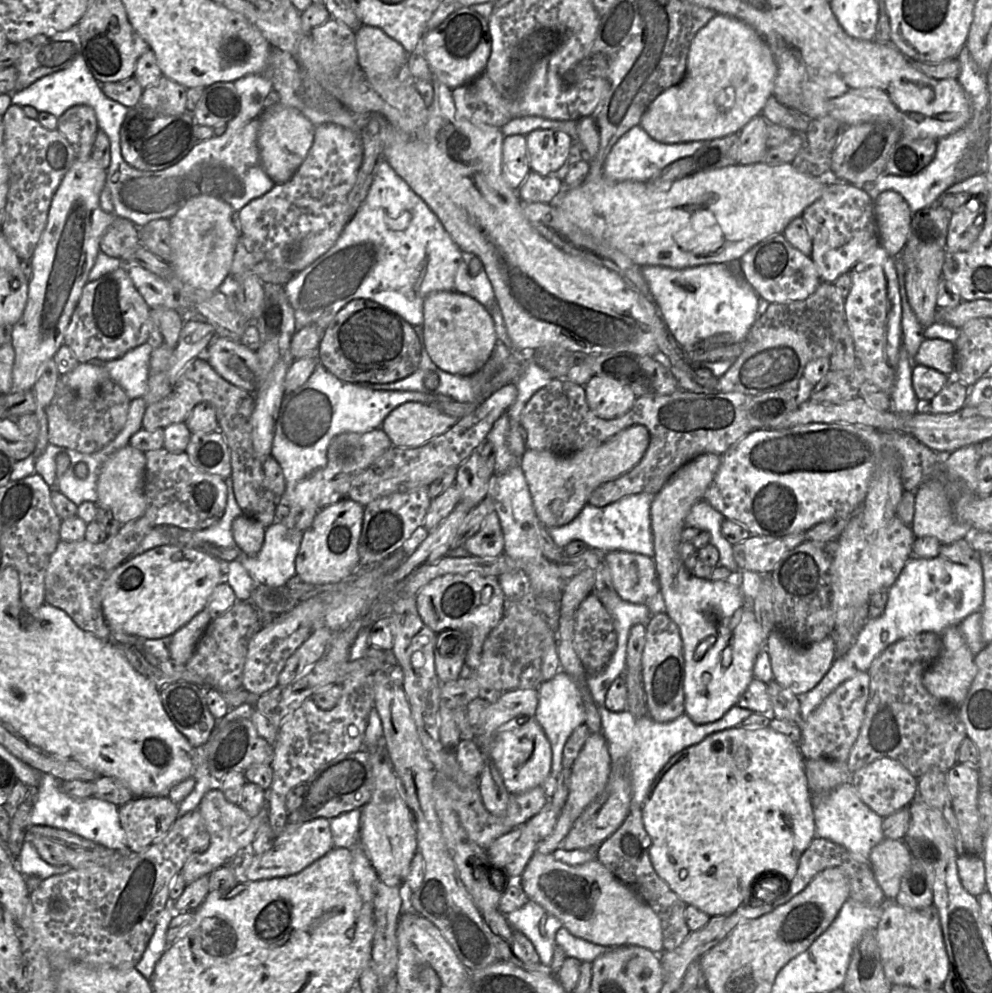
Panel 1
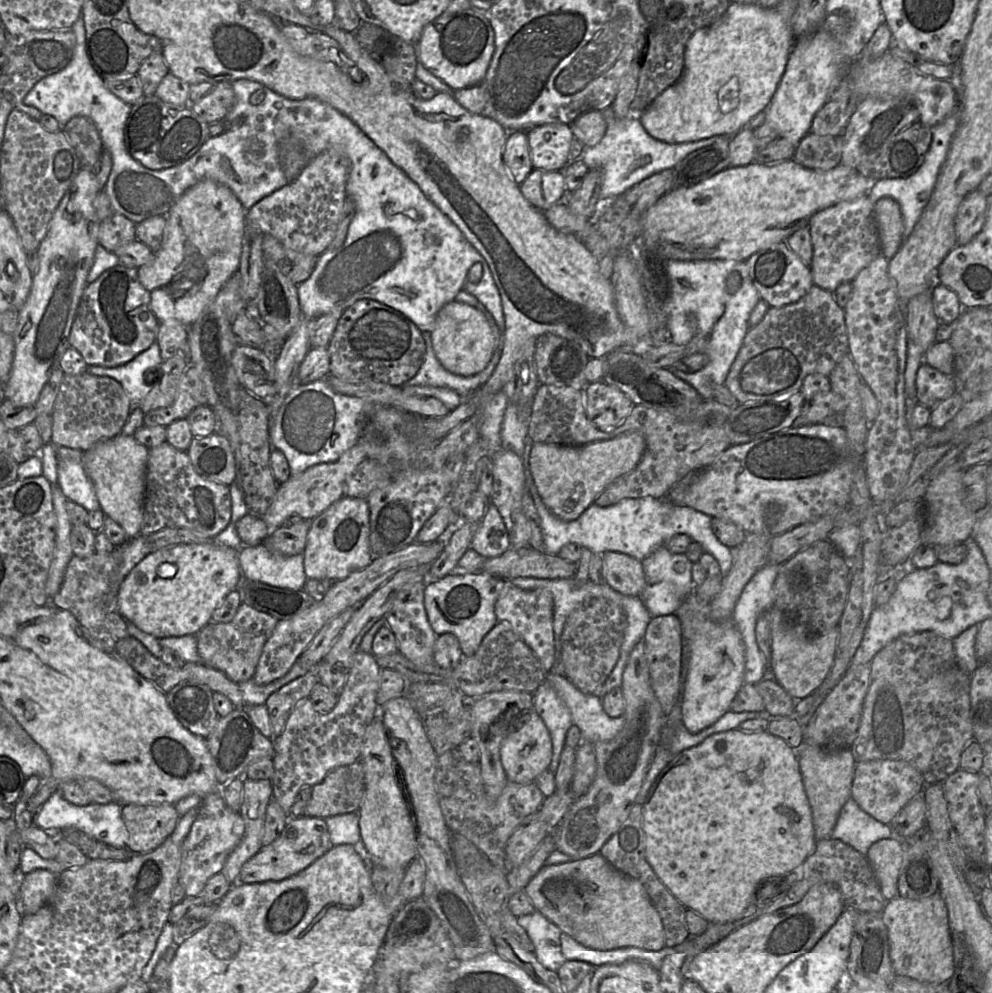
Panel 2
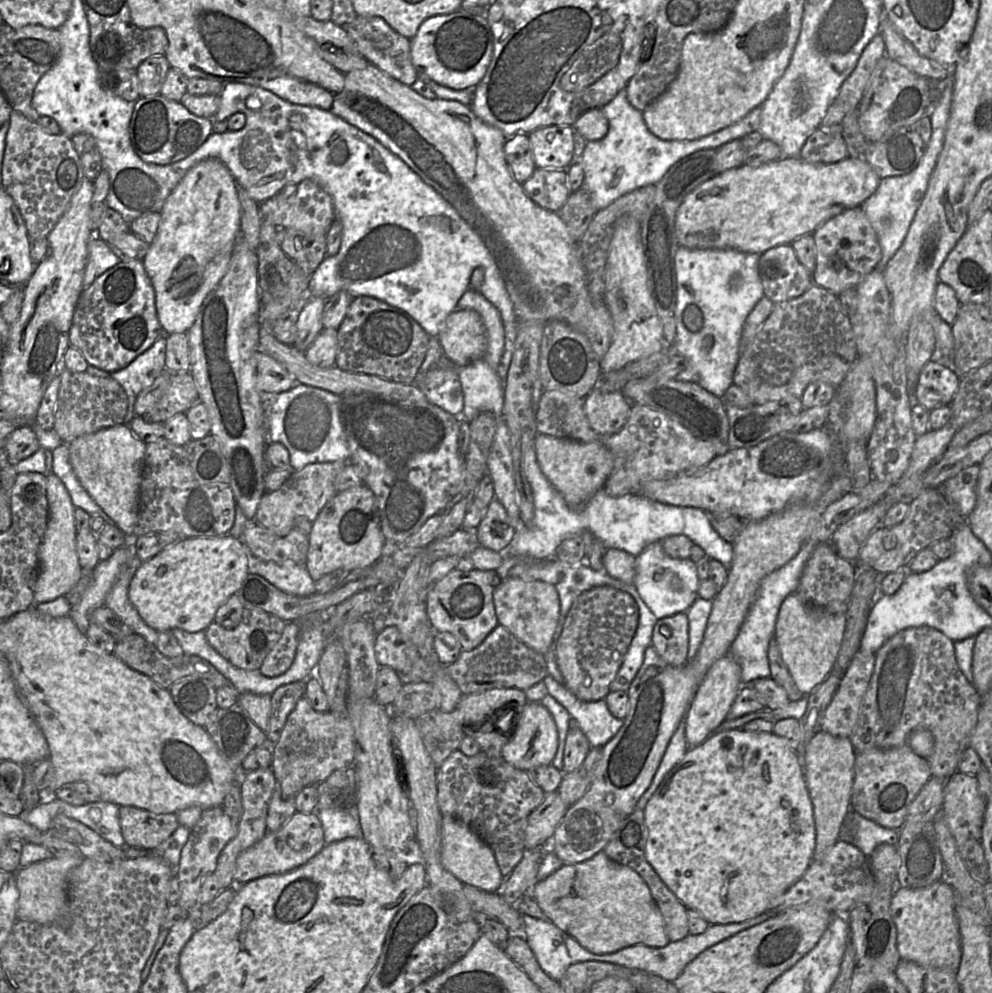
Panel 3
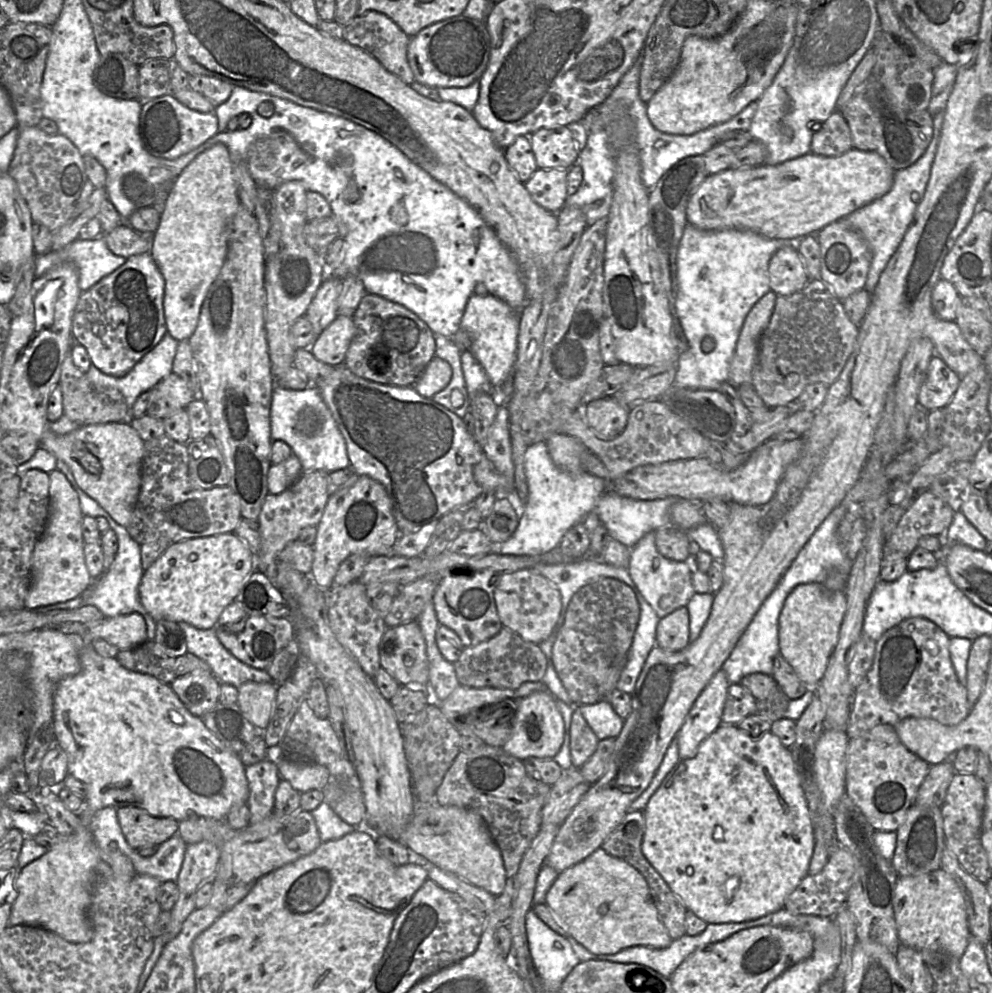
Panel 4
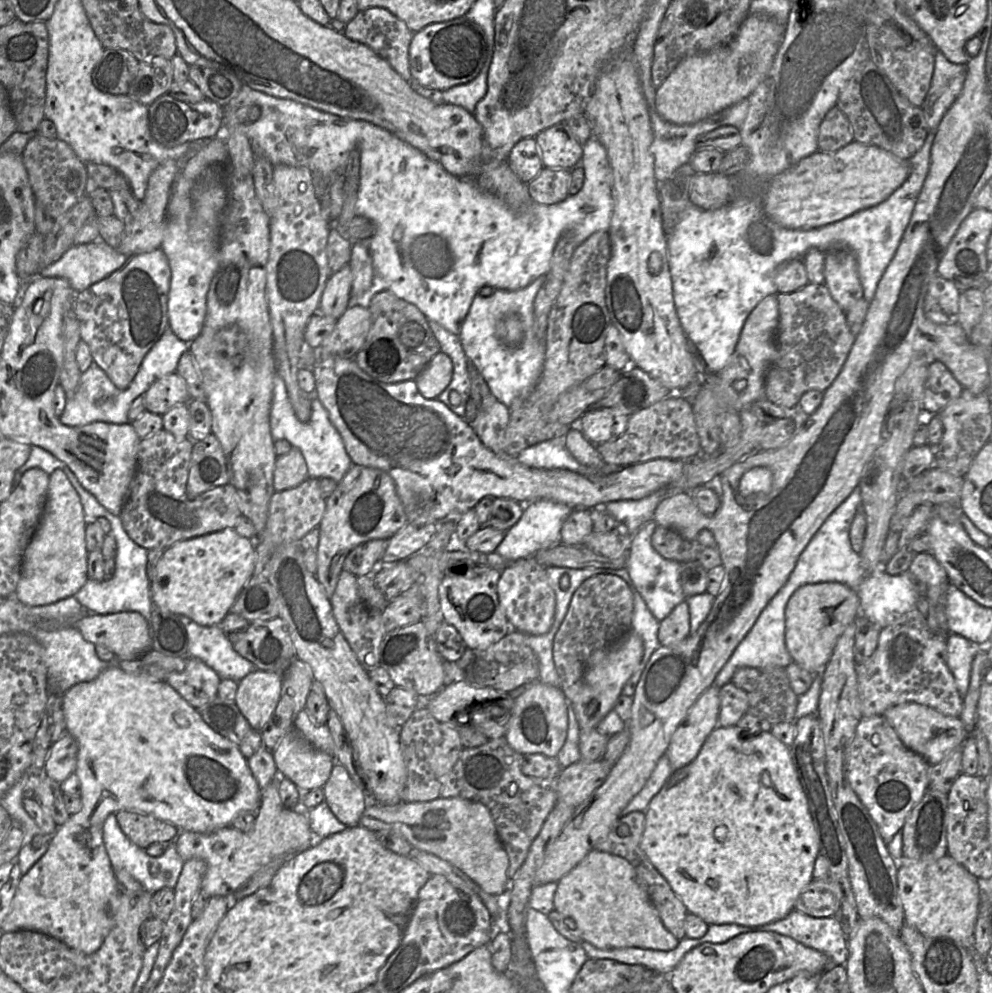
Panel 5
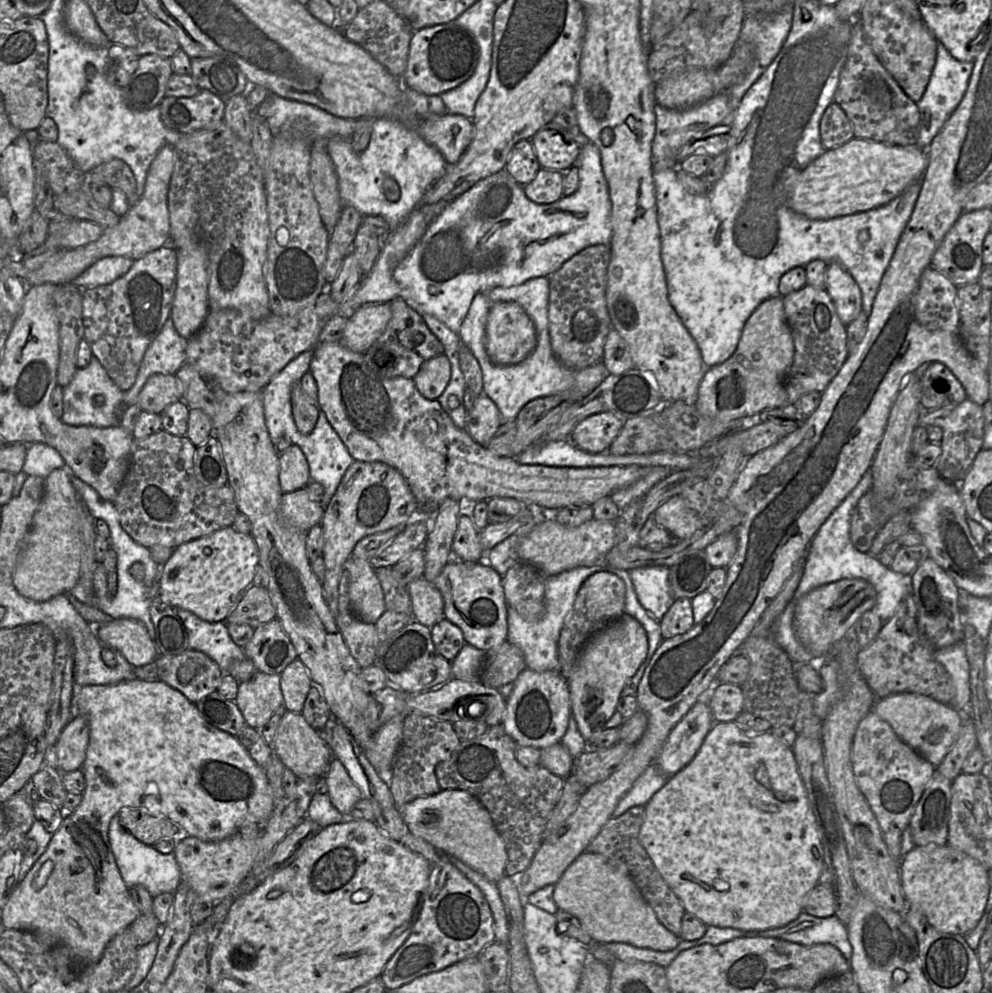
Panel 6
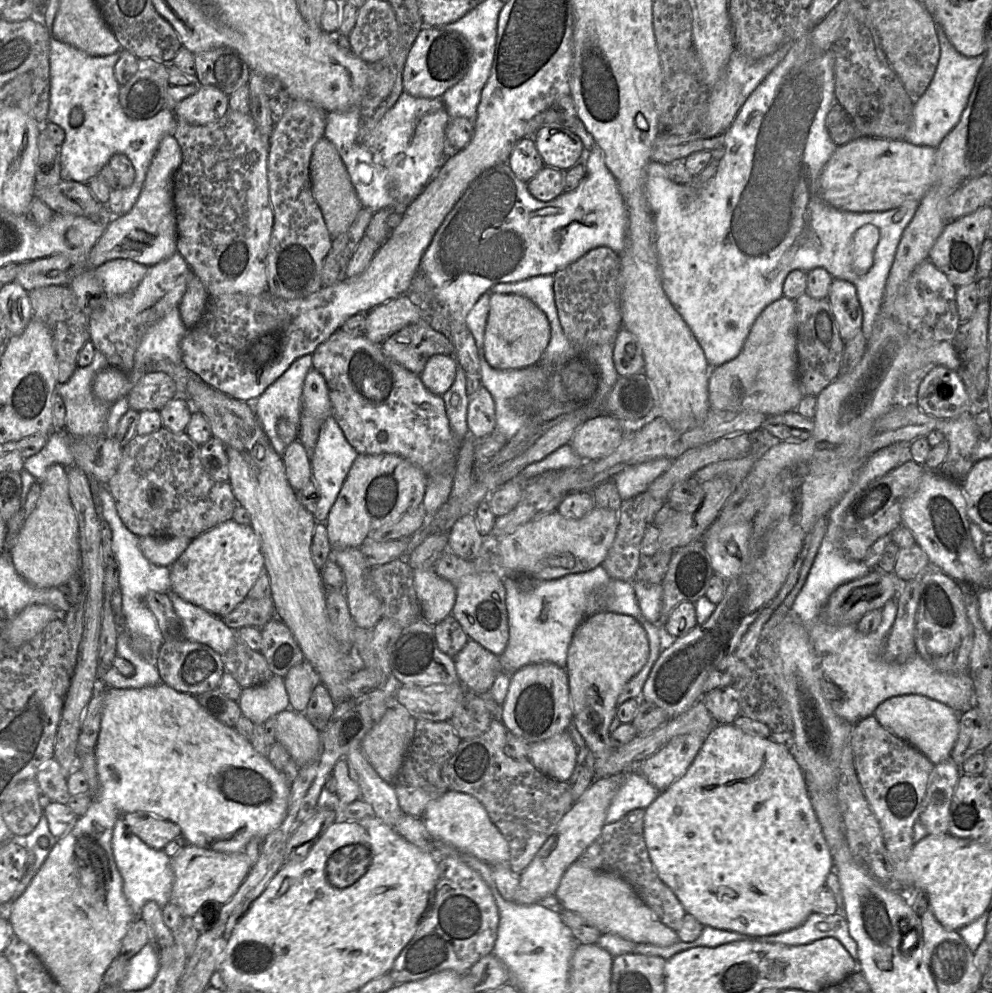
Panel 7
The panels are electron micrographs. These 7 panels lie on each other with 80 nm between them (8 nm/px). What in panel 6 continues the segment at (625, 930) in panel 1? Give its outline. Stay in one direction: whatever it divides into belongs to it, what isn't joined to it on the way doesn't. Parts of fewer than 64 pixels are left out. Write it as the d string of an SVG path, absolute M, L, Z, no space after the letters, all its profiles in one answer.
M585 851L563 873L553 899L558 909L580 920L595 943L626 943L662 952L680 943L680 937L659 922L622 861Z

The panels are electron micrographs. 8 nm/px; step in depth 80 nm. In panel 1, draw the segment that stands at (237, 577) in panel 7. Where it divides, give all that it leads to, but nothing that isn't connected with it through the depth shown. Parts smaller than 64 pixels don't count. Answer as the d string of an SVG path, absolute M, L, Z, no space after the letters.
M160 546L126 559L110 574L102 588L103 613L111 631L124 631L149 640L171 637L206 609L214 589L226 581L225 565L206 552L184 546Z

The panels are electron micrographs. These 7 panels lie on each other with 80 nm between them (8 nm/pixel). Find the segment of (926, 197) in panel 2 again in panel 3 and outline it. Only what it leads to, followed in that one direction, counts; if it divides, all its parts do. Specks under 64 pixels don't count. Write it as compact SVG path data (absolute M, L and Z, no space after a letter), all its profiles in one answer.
M953 76L933 82L935 104L930 111L932 134L928 147L914 170L906 175L881 179L877 190L862 204L862 209L874 229L882 258L874 269L884 272L888 262L903 244L914 216L926 194L930 176L942 151L953 92Z

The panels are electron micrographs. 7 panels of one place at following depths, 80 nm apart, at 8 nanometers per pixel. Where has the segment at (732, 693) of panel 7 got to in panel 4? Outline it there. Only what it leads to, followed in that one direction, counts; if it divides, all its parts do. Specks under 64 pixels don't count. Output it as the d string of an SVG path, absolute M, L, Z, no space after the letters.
M730 684L722 714L722 724L736 725L747 716L754 714L756 698L740 684Z

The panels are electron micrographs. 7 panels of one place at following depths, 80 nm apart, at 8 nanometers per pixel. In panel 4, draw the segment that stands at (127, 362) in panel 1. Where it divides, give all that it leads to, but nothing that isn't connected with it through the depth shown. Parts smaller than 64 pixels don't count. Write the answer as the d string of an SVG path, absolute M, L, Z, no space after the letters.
M166 332L160 342L145 354L125 376L107 375L91 364L85 373L86 377L95 387L115 388L123 394L127 412L122 422L131 424L134 419L133 404L137 397L145 391L150 391L172 373L178 343L179 341Z

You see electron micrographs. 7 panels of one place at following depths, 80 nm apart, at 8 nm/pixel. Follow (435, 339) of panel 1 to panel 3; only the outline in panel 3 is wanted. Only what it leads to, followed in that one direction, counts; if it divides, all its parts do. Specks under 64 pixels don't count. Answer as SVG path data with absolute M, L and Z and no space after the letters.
M456 309L450 313L437 339L444 355L457 368L482 359L488 345L484 322L471 309Z

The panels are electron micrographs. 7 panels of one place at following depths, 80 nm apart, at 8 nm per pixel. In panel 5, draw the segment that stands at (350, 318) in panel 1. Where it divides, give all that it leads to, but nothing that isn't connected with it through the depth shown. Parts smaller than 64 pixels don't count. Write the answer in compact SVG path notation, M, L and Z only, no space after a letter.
M390 291L374 293L368 309L371 313L371 327L363 346L353 359L360 369L380 382L415 380L433 356L441 352L428 319L416 306Z

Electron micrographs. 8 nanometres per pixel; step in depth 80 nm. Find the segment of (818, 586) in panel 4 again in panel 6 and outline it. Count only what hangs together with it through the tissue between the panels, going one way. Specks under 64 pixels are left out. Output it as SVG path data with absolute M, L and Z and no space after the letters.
M842 579L822 585L805 594L797 603L793 618L795 634L813 658L829 657L827 654L854 629L860 617L872 609L875 602L875 588L863 579Z

